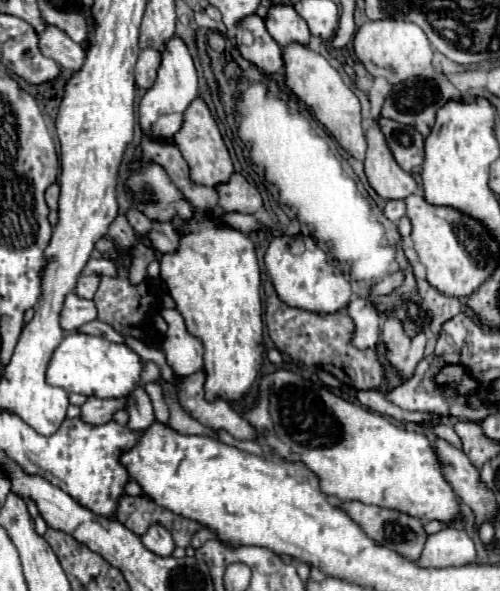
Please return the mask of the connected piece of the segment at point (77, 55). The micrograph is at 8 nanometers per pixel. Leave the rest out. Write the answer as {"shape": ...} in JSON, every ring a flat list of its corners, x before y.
{"shape":[[46,24,46,30,38,36,38,44,42,54,46,54,48,58,56,60,60,66,68,68,68,70,78,70,84,62,84,48,80,44,76,44,74,40,68,38,66,32,58,30,56,26]]}

